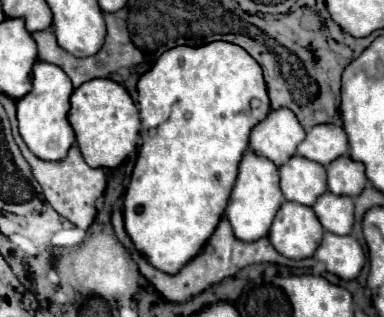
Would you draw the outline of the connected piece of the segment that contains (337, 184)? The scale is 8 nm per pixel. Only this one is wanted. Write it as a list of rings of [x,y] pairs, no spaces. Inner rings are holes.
[[[348,156],[336,158],[332,164],[326,166],[326,172],[328,172],[328,190],[336,196],[358,196],[368,184],[364,164]]]

